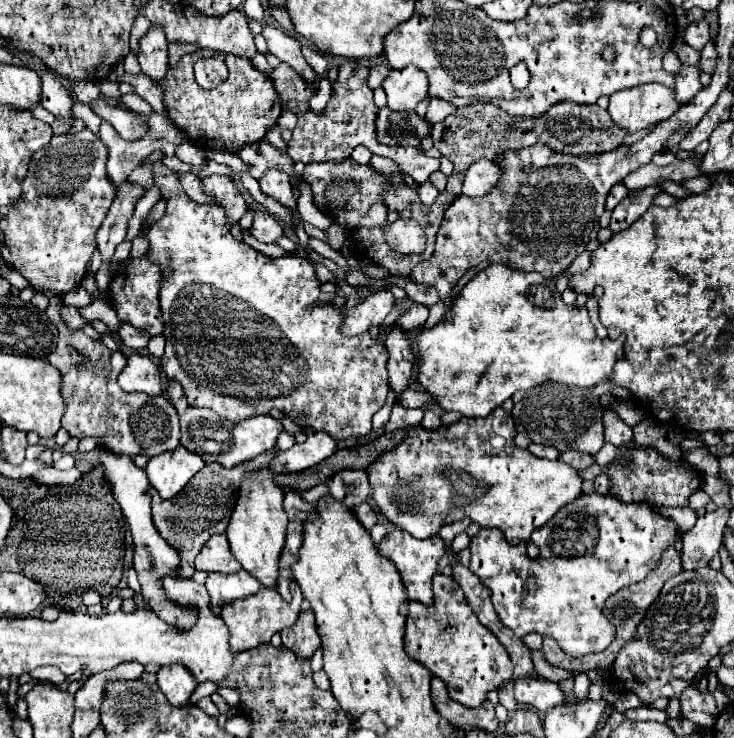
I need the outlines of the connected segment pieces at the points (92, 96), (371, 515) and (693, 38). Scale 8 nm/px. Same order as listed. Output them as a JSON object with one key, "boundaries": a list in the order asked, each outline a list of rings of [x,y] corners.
{"boundaries":[[[[86,81],[84,85],[72,85],[72,89],[74,89],[78,101],[86,103],[86,105],[90,105],[92,101],[96,101],[100,97],[100,87],[92,81]]],[[[368,503],[358,505],[358,507],[354,509],[354,513],[356,513],[356,517],[360,519],[360,523],[366,525],[366,529],[372,529],[372,525],[376,523],[376,511],[374,511]]],[[[702,19],[702,21],[694,21],[686,27],[684,31],[684,41],[694,47],[694,49],[702,49],[708,41],[710,41],[710,29],[708,29],[708,23]]]]}

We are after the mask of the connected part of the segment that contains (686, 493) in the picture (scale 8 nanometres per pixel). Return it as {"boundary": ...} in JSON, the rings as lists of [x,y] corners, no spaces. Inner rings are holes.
{"boundary":[[[632,449],[624,459],[636,461],[634,473],[624,473],[624,469],[604,469],[612,481],[610,495],[622,503],[648,503],[654,507],[686,507],[688,497],[702,487],[702,475],[696,473],[688,463],[670,463],[654,449]]]}

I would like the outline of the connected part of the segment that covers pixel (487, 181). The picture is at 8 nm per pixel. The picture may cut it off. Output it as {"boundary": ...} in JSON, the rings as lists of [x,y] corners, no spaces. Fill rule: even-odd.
{"boundary":[[[480,159],[480,161],[472,163],[472,167],[466,171],[462,195],[480,197],[482,193],[488,193],[488,189],[492,185],[496,185],[498,179],[500,179],[500,169],[496,169],[494,161]]]}

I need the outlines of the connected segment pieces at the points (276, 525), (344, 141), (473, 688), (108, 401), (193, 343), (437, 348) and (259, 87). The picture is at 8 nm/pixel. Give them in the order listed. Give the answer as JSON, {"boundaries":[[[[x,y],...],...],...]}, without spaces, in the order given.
{"boundaries":[[[[268,467],[248,471],[242,479],[236,507],[232,511],[232,519],[226,531],[234,557],[240,561],[240,565],[248,573],[252,573],[266,587],[276,585],[278,557],[280,557],[280,551],[284,547],[284,537],[286,537],[288,517],[284,513],[282,499],[284,499],[284,491],[276,485],[274,473]]],[[[348,61],[340,65],[338,79],[332,87],[332,97],[322,113],[304,111],[298,115],[298,125],[292,131],[292,139],[286,143],[286,153],[294,161],[312,163],[312,161],[340,161],[350,157],[356,145],[366,143],[368,135],[376,137],[376,117],[378,107],[372,101],[372,89],[366,83],[368,67]]],[[[436,573],[432,585],[432,605],[410,601],[404,649],[408,657],[422,663],[426,669],[430,669],[432,675],[440,677],[446,683],[448,693],[454,701],[476,707],[486,699],[488,691],[498,689],[504,681],[512,677],[512,661],[504,645],[500,645],[500,641],[496,641],[496,637],[492,637],[492,633],[488,633],[488,629],[484,629],[480,621],[476,621],[476,615],[472,613],[472,609],[468,609],[468,603],[464,601],[460,585],[456,585],[452,577]]],[[[50,297],[46,309],[48,319],[58,327],[58,347],[48,357],[50,363],[62,373],[62,399],[66,411],[62,415],[62,427],[76,439],[94,439],[98,449],[116,455],[146,455],[154,457],[180,445],[178,413],[170,401],[162,395],[152,399],[144,393],[124,393],[118,385],[118,375],[126,365],[122,351],[110,351],[100,341],[84,335],[82,329],[72,331],[62,319],[62,297]]],[[[160,161],[154,163],[154,179],[156,179],[156,185],[160,187],[162,197],[168,201],[168,209],[166,209],[164,217],[160,221],[156,221],[150,227],[150,231],[146,231],[146,237],[150,241],[150,259],[156,261],[164,271],[164,281],[162,281],[162,289],[160,289],[160,309],[162,309],[162,317],[164,317],[166,349],[160,359],[160,365],[162,365],[162,371],[166,373],[166,377],[170,381],[182,385],[184,395],[192,407],[212,409],[216,415],[220,415],[222,419],[228,419],[232,423],[240,423],[240,421],[244,421],[244,417],[248,419],[248,417],[256,417],[256,415],[266,415],[270,409],[280,409],[280,411],[288,411],[292,419],[298,415],[304,415],[304,425],[310,425],[314,431],[326,431],[332,439],[348,439],[348,437],[368,435],[372,429],[372,415],[386,403],[386,395],[388,395],[388,369],[386,369],[388,351],[386,351],[386,347],[382,343],[378,343],[376,339],[372,339],[368,331],[362,335],[356,335],[356,337],[346,337],[340,331],[340,327],[344,323],[344,309],[310,307],[310,303],[314,303],[316,299],[330,301],[330,297],[324,297],[324,293],[320,291],[322,283],[318,281],[310,259],[294,257],[294,255],[270,259],[270,257],[262,255],[260,251],[256,251],[244,243],[238,243],[230,235],[230,225],[224,221],[224,209],[220,209],[220,205],[200,205],[200,203],[192,201],[180,187],[178,175],[174,175],[170,169],[166,169]]],[[[490,265],[482,271],[478,271],[468,283],[466,287],[462,289],[462,293],[458,295],[458,301],[456,305],[452,307],[452,313],[450,317],[444,321],[444,323],[438,323],[434,325],[432,329],[424,329],[420,333],[420,339],[418,339],[418,357],[422,359],[420,361],[420,369],[418,369],[418,381],[426,387],[428,393],[436,395],[436,403],[446,409],[446,411],[458,411],[466,417],[486,417],[492,409],[500,407],[506,399],[510,399],[516,391],[526,391],[526,389],[532,389],[536,385],[542,385],[546,381],[556,381],[556,383],[566,383],[566,385],[572,385],[572,387],[584,387],[584,389],[592,389],[596,387],[598,383],[604,383],[604,381],[610,381],[610,375],[614,371],[614,363],[624,359],[624,341],[618,341],[618,339],[600,339],[596,337],[596,331],[594,331],[594,325],[590,323],[590,317],[588,317],[588,311],[584,305],[566,305],[560,297],[560,293],[556,291],[554,283],[548,281],[548,279],[542,279],[538,273],[524,273],[524,271],[518,271],[518,269],[508,269],[504,265]]],[[[200,49],[196,53],[184,55],[178,61],[176,69],[168,69],[164,81],[164,103],[170,111],[172,123],[188,135],[192,145],[200,149],[226,149],[236,151],[244,143],[254,143],[264,137],[264,133],[276,123],[282,113],[282,103],[278,93],[274,91],[272,79],[258,71],[246,57],[226,55],[224,61],[230,69],[228,79],[214,87],[202,89],[196,79],[192,65],[200,57],[216,57],[217,53],[210,49]]]]}

